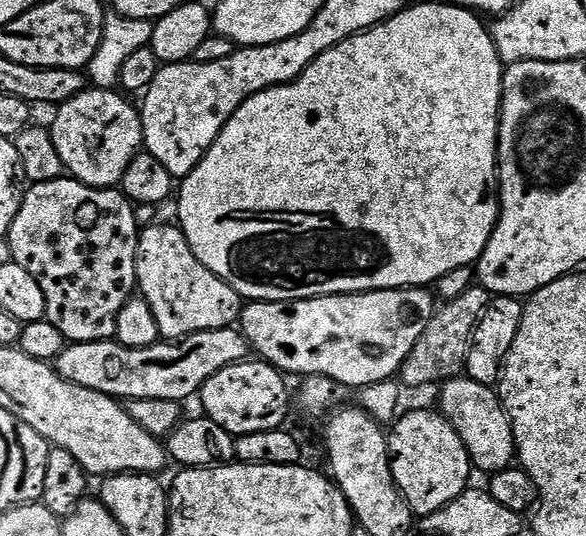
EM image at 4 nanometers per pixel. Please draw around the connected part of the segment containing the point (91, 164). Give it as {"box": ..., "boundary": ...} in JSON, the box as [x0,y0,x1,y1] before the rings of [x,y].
{"box":[51,89,142,188],"boundary":[[[86,89],[56,108],[57,116],[51,122],[55,149],[59,149],[59,157],[63,157],[66,172],[89,187],[116,188],[127,173],[132,159],[142,150],[140,110],[132,107],[124,98],[128,99],[116,90]]]}

